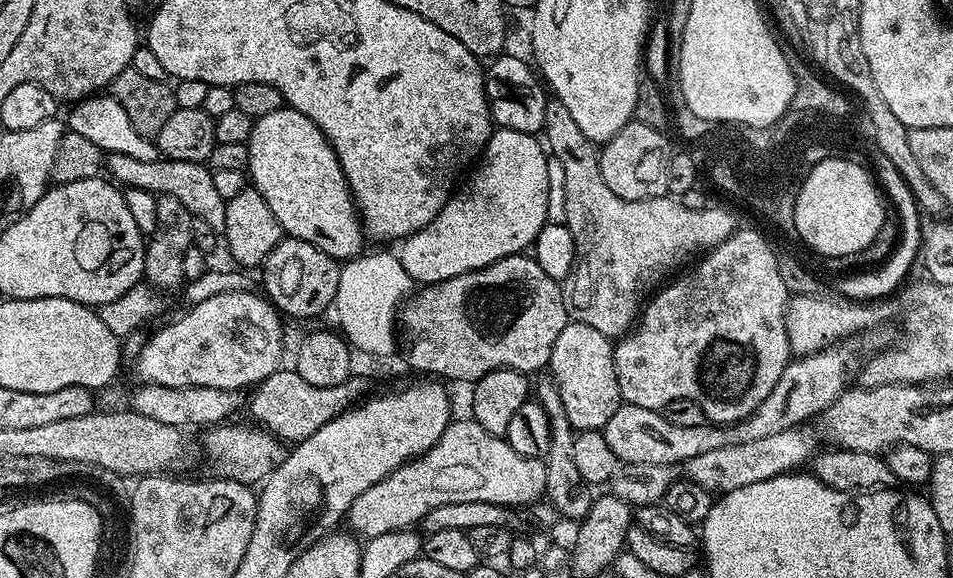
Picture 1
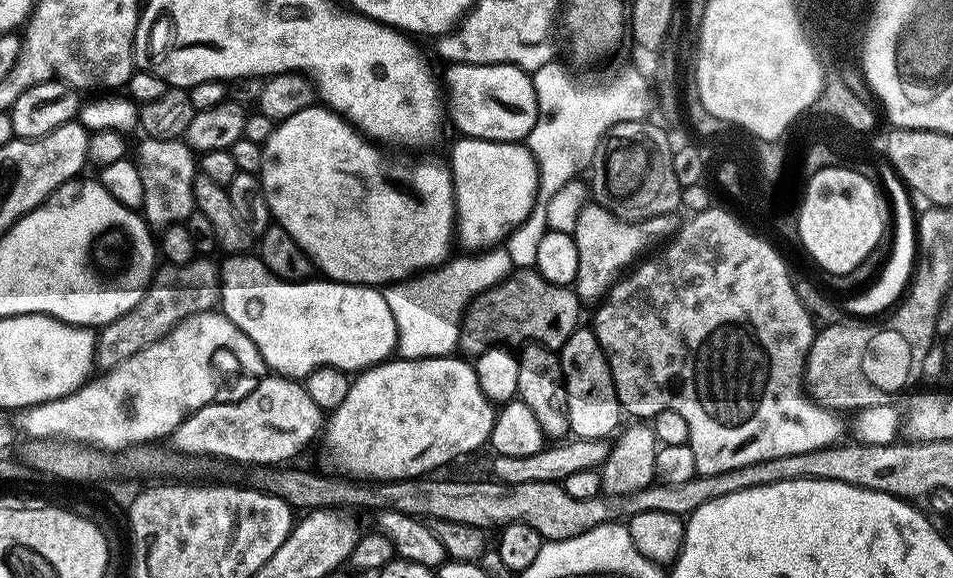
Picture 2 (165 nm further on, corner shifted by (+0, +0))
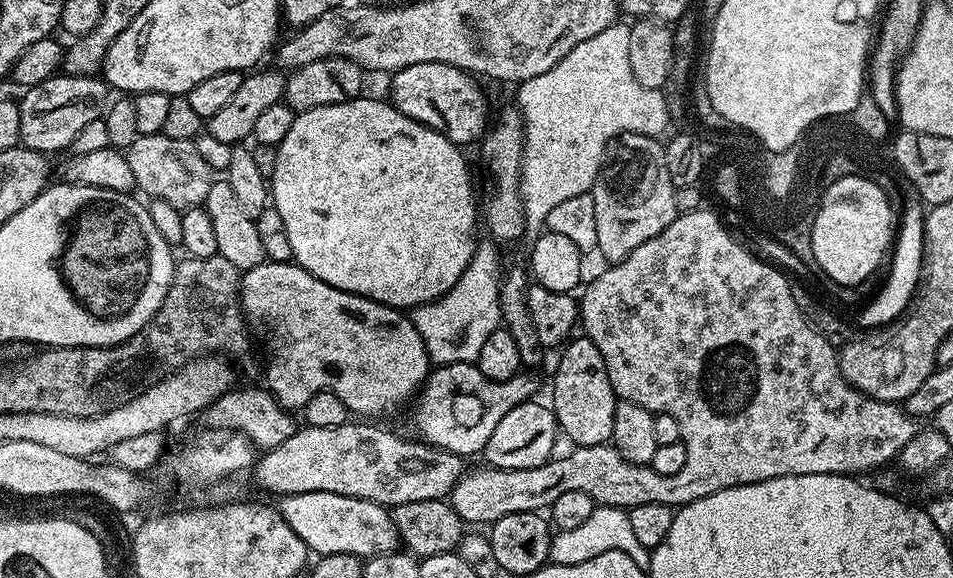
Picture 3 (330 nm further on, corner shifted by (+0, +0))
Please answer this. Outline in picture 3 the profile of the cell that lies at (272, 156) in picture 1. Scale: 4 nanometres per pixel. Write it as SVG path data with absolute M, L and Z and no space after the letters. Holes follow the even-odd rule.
M361 94L355 100L347 100L341 104L318 106L314 110L306 110L296 115L294 126L286 133L286 138L276 145L276 161L274 172L270 177L270 204L282 214L282 226L286 226L286 235L290 237L292 260L306 269L314 278L326 282L343 292L352 292L355 296L366 296L369 300L384 304L397 310L411 310L437 300L442 294L458 282L462 270L470 262L474 254L478 237L478 200L472 194L472 176L468 173L468 164L457 145L450 143L440 132L427 128L417 120L406 118L387 99L367 100Z

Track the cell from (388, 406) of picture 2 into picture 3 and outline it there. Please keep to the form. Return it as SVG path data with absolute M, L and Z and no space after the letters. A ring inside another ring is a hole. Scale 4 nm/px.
M442 364L433 367L429 371L427 380L424 381L415 397L416 413L412 420L416 423L415 435L425 444L431 444L433 448L441 448L447 452L453 452L465 458L483 453L486 442L490 442L490 434L494 434L498 422L514 410L514 406L527 404L533 399L536 392L536 384L525 374L517 374L505 380L491 380L482 374L482 370L471 364Z

